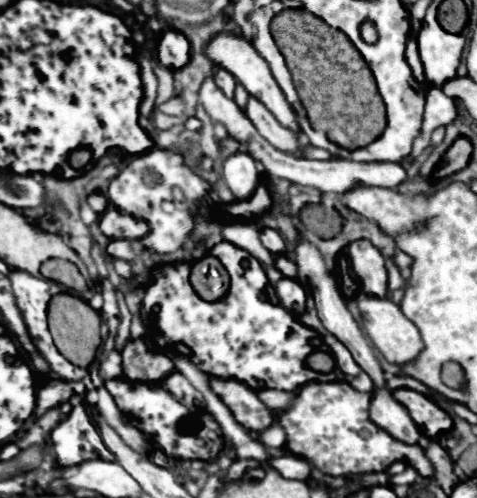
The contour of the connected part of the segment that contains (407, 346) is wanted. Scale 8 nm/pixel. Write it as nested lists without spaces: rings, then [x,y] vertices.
[[[364,296],[358,302],[358,308],[360,308],[362,320],[364,320],[364,328],[366,328],[368,336],[370,336],[370,340],[374,342],[374,346],[382,352],[382,356],[390,364],[402,366],[402,364],[414,362],[418,358],[418,354],[424,348],[424,342],[420,338],[418,328],[402,314],[400,306],[396,306],[392,300],[386,300],[386,298],[374,298],[374,296],[370,298],[370,296]]]

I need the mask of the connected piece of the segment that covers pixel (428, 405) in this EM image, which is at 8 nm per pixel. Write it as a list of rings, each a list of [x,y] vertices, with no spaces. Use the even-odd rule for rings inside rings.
[[[400,388],[400,390],[394,390],[394,398],[402,406],[406,406],[414,424],[424,436],[436,438],[438,434],[452,430],[452,418],[442,408],[438,408],[428,396],[416,390]]]

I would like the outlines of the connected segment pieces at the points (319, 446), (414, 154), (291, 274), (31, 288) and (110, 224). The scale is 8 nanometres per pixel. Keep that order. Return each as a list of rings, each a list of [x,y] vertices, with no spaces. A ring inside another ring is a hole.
[[[310,382],[302,386],[290,410],[278,418],[288,436],[288,450],[306,458],[314,468],[330,476],[352,476],[364,472],[386,472],[390,464],[404,462],[422,478],[434,476],[434,466],[416,444],[404,444],[378,428],[368,418],[370,394],[356,392],[346,382]]]
[[[428,88],[426,94],[426,108],[424,108],[424,124],[422,124],[422,132],[420,136],[414,140],[414,148],[410,152],[410,156],[406,160],[402,160],[400,164],[406,166],[412,160],[416,160],[420,156],[420,152],[424,148],[430,146],[430,134],[434,128],[438,126],[448,126],[450,122],[454,122],[458,118],[458,108],[456,102],[452,98],[448,98],[440,88]]]
[[[278,256],[276,258],[276,264],[274,264],[286,278],[298,278],[298,268],[296,268],[296,264],[290,260],[290,258],[286,258],[286,256]]]
[[[12,270],[10,272],[10,280],[12,280],[12,292],[14,292],[14,298],[16,298],[16,304],[24,316],[24,322],[26,322],[26,328],[28,328],[28,334],[34,342],[34,346],[38,348],[38,352],[46,358],[46,362],[50,364],[52,372],[58,374],[62,380],[82,380],[86,376],[86,370],[84,368],[78,368],[74,364],[70,364],[54,346],[52,342],[52,336],[48,332],[48,324],[46,324],[46,308],[48,308],[48,302],[52,298],[52,282],[46,280],[46,278],[34,278],[30,276],[28,272],[22,272],[22,270]]]
[[[106,208],[100,214],[100,230],[108,238],[128,238],[128,240],[138,240],[148,234],[148,226],[142,220],[136,220],[130,214],[118,212],[116,208]]]

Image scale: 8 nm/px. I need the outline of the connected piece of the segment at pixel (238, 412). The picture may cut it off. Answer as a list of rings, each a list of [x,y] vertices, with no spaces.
[[[212,378],[210,388],[214,388],[216,396],[230,408],[232,416],[246,430],[258,432],[258,430],[268,428],[274,422],[272,412],[260,402],[256,392],[252,388],[248,388],[244,382],[228,380],[228,384],[226,384],[226,380]]]

